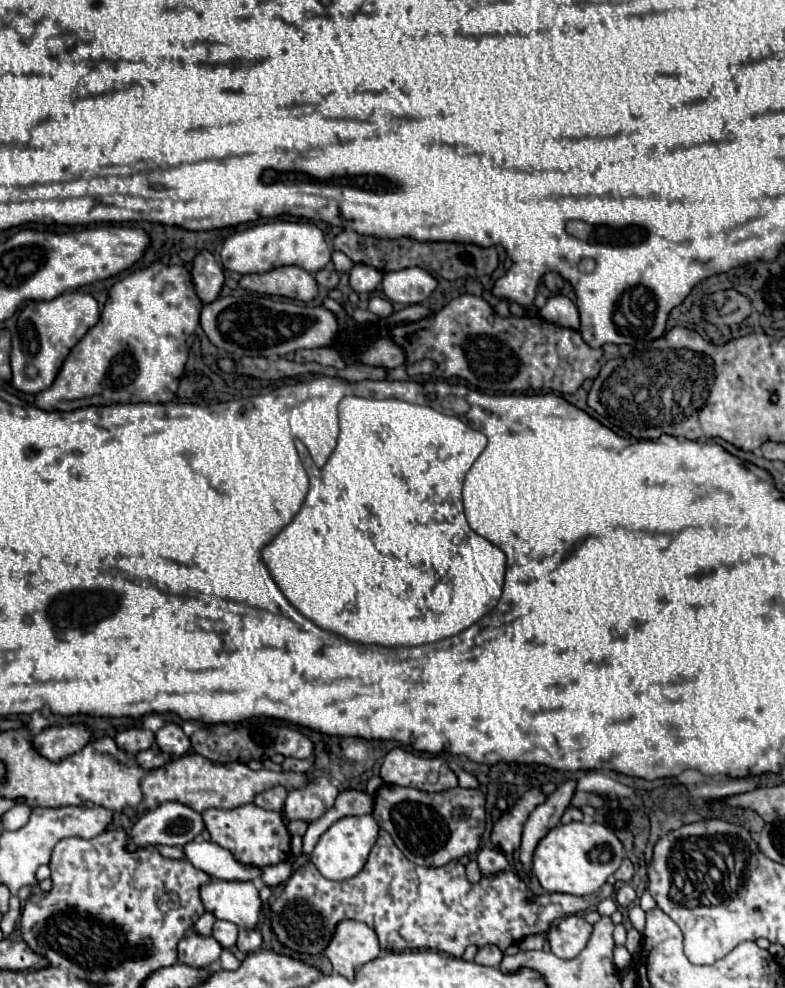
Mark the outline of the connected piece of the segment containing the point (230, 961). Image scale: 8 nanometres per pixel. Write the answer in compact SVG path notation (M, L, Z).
M223 950L223 952L221 952L221 958L219 958L219 964L221 964L223 970L235 970L235 968L239 968L241 962L233 956L231 950Z

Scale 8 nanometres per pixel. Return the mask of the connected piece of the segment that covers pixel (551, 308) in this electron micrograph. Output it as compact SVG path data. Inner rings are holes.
M551 296L547 304L539 310L539 314L545 320L551 320L553 324L565 326L565 328L579 328L579 312L577 306L567 296Z

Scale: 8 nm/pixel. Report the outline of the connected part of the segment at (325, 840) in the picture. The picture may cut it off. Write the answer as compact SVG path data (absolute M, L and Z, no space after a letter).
M371 814L341 818L325 834L321 834L319 842L315 844L315 848L311 852L311 862L315 864L315 868L319 868L319 872L325 878L347 880L347 878L355 876L355 872L359 872L359 868L363 868L363 864L367 862L369 850L373 848L375 840L377 840L377 832L379 832L379 826Z

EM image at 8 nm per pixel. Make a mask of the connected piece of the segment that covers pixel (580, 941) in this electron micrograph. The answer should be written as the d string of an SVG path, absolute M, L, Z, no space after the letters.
M573 914L559 922L557 928L549 932L551 952L559 958L575 958L585 946L591 936L591 924L581 916Z

